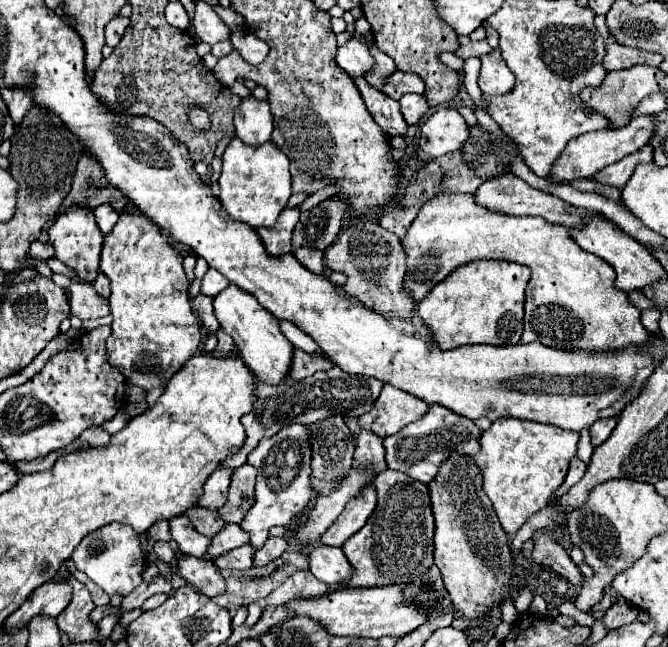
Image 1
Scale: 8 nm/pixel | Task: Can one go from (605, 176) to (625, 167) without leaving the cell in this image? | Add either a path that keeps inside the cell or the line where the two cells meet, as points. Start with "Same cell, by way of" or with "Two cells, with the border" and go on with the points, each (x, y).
Same cell, by way of (613, 170)

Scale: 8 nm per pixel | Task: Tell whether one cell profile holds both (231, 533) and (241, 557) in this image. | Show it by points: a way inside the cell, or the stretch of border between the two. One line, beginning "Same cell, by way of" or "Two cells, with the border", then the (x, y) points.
Two cells, with the border (213, 561), (218, 556), (249, 543)

